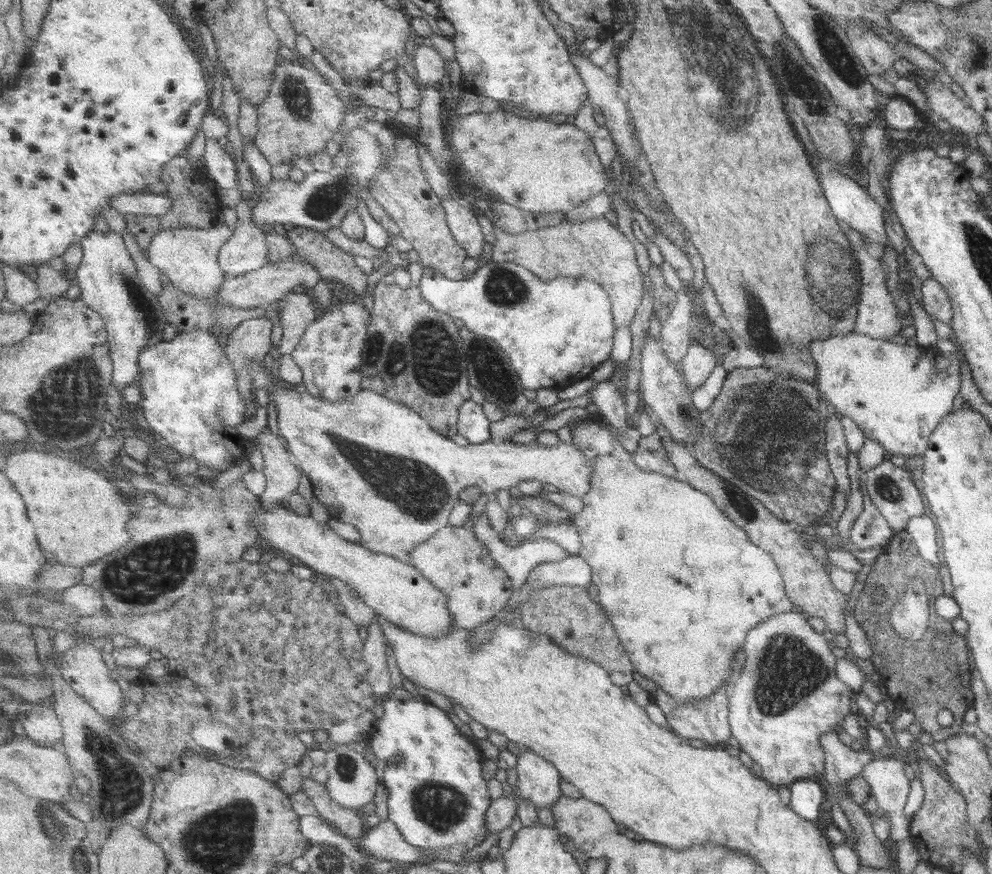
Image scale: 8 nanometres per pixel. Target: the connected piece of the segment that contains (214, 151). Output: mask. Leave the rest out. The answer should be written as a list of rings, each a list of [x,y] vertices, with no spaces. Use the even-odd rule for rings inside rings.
[[[207,139],[205,156],[208,157],[208,171],[212,180],[218,184],[218,188],[239,187],[240,174],[238,174],[237,162],[234,162],[232,154],[228,154],[225,148],[220,146],[215,139]]]

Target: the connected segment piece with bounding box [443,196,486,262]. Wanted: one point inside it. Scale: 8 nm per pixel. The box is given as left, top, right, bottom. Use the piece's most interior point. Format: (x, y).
(462, 220)

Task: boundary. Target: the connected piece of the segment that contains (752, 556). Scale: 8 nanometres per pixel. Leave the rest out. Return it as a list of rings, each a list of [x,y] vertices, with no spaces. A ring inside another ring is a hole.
[[[588,421],[572,424],[573,440],[582,449],[598,451],[598,464],[594,468],[592,490],[583,496],[586,501],[584,512],[575,516],[574,522],[582,534],[584,548],[580,552],[585,560],[594,568],[593,583],[600,589],[600,604],[603,606],[609,620],[614,624],[622,642],[633,657],[637,670],[647,678],[653,679],[658,686],[664,687],[671,696],[689,704],[692,700],[710,700],[714,692],[720,691],[722,686],[730,686],[732,675],[732,654],[738,646],[742,646],[746,632],[778,613],[795,610],[792,602],[785,594],[785,587],[779,569],[776,567],[770,553],[758,548],[748,533],[735,521],[730,520],[721,511],[713,499],[705,492],[695,489],[683,477],[671,477],[658,472],[646,472],[634,460],[634,453],[628,452],[622,442],[618,440],[614,430],[603,428],[597,423]]]

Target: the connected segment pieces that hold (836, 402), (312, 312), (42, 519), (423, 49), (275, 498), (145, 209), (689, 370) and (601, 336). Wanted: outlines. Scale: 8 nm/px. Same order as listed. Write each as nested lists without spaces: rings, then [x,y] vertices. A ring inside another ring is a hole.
[[[856,332],[844,336],[814,340],[809,346],[812,359],[818,367],[815,386],[822,398],[829,400],[838,415],[848,416],[864,433],[865,437],[878,441],[887,457],[894,454],[904,458],[920,456],[929,447],[928,440],[940,420],[952,410],[954,396],[960,392],[960,365],[955,354],[938,354],[930,348],[928,354],[920,345],[902,345]]]
[[[311,292],[288,293],[279,301],[283,336],[279,349],[283,355],[291,355],[300,344],[306,328],[324,314],[324,307],[314,301]]]
[[[38,449],[10,454],[5,471],[14,480],[14,484],[18,484],[18,490],[22,492],[22,496],[26,496],[26,502],[30,504],[30,516],[34,516],[34,524],[38,524],[42,546],[50,550],[60,564],[88,566],[132,542],[134,535],[128,532],[128,522],[133,519],[137,507],[123,496],[121,489],[114,484],[106,471],[92,470],[74,458]]]
[[[422,44],[416,51],[414,64],[417,69],[418,81],[422,88],[438,87],[439,83],[447,84],[444,56],[434,46]]]
[[[262,430],[257,438],[265,457],[263,471],[268,478],[268,490],[261,499],[264,510],[268,510],[274,503],[286,501],[292,494],[298,493],[301,472],[279,434]]]
[[[124,193],[112,198],[112,206],[126,216],[165,216],[172,212],[174,199],[170,195],[160,193]]]
[[[692,340],[690,350],[683,361],[682,373],[687,380],[689,388],[700,388],[710,376],[717,360],[710,348],[704,348],[700,343]]]
[[[491,260],[482,262],[477,272],[464,280],[450,280],[441,270],[425,266],[417,286],[422,288],[422,296],[426,300],[440,312],[454,316],[465,329],[498,341],[510,356],[527,389],[559,389],[586,380],[614,354],[617,320],[613,300],[602,284],[588,277],[562,275],[556,280],[545,281],[525,265]]]

